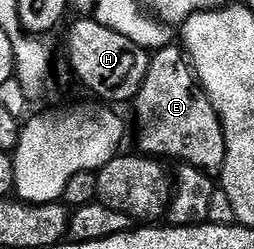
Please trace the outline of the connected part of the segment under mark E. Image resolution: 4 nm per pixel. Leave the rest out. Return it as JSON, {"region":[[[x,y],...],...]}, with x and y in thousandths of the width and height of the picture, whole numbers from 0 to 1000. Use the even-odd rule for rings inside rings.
{"region":[[[665,181],[630,193],[598,221],[591,277],[575,293],[575,325],[559,325],[559,357],[535,382],[535,494],[551,506],[547,602],[587,631],[650,631],[724,639],[744,671],[783,671],[791,687],[862,695],[890,647],[890,550],[882,506],[866,498],[866,462],[843,438],[819,382],[787,345],[768,281],[705,185]]]}

